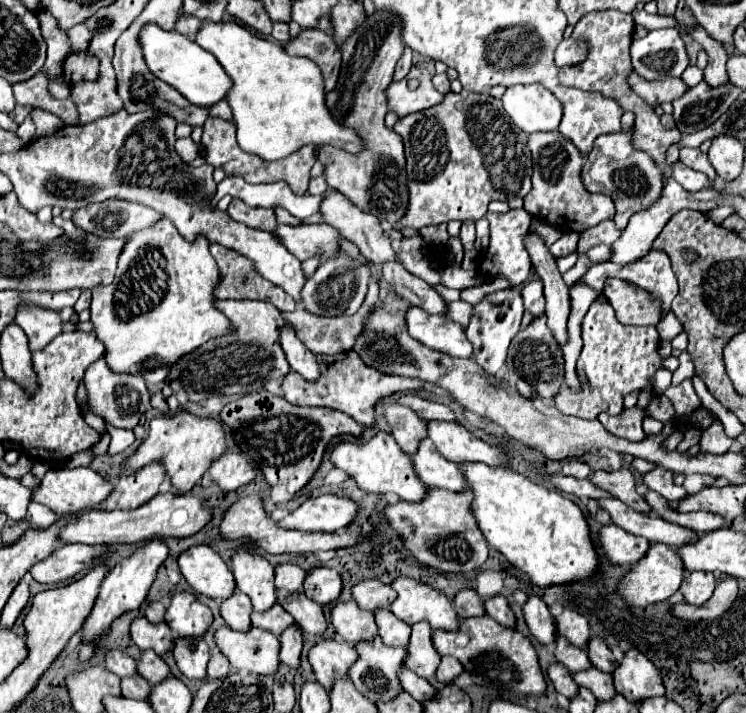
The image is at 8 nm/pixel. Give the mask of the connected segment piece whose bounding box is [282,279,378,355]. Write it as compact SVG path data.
M371 279L368 284L368 292L366 299L360 307L360 311L352 317L320 317L320 315L312 315L308 311L304 311L302 307L296 307L296 311L288 311L284 315L284 319L288 319L288 323L292 325L292 329L296 331L296 337L312 351L312 353L324 353L324 355L340 355L344 351L350 351L356 343L356 339L364 333L364 323L368 319L368 315L372 313L372 309L378 305L378 285L376 280Z

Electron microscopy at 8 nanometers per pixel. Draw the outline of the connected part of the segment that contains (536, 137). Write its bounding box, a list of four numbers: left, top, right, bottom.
[524,131,614,233]

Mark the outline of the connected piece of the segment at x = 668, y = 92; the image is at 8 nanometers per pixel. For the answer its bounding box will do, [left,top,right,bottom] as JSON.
[628,73,688,107]

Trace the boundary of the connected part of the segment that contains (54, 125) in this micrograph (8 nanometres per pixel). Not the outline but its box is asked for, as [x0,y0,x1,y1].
[30,107,64,137]

